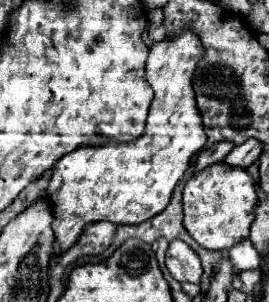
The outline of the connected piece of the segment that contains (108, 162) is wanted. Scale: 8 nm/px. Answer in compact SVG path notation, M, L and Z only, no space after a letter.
M184 27L178 35L166 37L154 45L150 45L150 55L146 61L146 77L148 83L154 89L154 99L148 111L146 129L144 135L136 137L130 143L124 141L112 141L106 139L100 145L80 145L72 153L64 155L52 171L50 185L46 189L46 195L54 207L54 253L62 253L70 245L76 243L86 223L96 221L110 221L118 225L140 225L148 221L148 217L164 211L170 203L172 191L178 185L178 181L184 177L192 153L198 153L206 145L206 133L202 129L202 113L196 107L196 93L192 87L192 77L198 67L198 61L204 57L204 45L198 33L194 33L190 27Z

